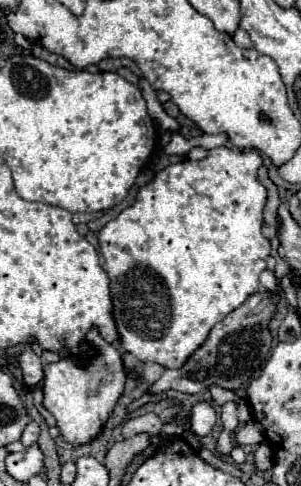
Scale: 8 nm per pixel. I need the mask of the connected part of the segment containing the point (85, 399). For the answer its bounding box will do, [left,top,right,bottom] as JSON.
[44,328,126,444]

